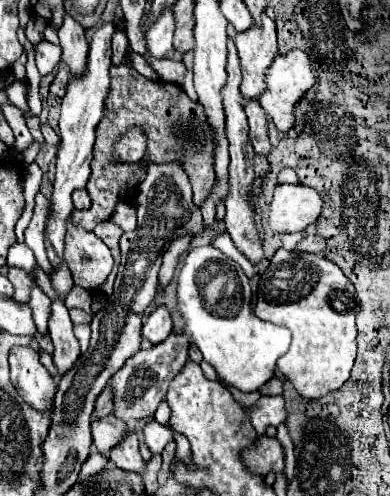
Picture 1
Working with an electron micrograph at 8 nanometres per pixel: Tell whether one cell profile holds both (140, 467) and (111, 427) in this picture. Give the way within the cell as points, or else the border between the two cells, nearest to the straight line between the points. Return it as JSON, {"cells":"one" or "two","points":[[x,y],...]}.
{"cells":"two","points":[[108,456],[109,452],[120,445],[128,431],[132,429]]}

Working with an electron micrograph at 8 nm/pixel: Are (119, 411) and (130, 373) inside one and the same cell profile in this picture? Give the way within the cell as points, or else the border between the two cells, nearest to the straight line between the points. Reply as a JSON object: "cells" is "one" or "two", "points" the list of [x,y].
{"cells":"one","points":[[121,391]]}

